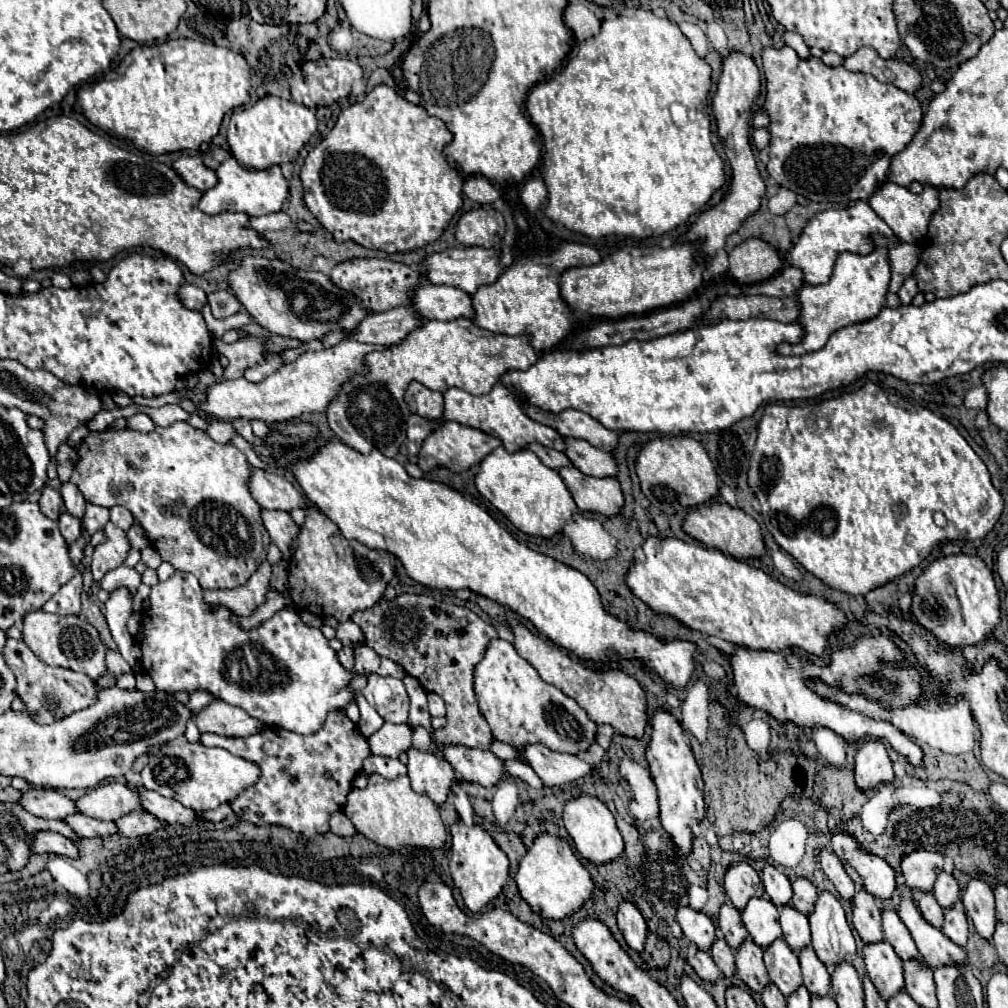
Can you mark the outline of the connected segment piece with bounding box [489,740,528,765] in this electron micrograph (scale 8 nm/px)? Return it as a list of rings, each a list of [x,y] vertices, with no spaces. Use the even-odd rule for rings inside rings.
[[[494,740],[489,748],[500,759],[514,759],[514,761],[520,761],[520,763],[528,765],[528,761],[518,753],[518,749],[514,749],[510,744]]]

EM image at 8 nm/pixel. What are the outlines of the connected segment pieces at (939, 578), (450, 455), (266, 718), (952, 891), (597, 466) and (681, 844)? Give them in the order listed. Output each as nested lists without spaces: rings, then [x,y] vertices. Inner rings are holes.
[[[950,555],[930,563],[916,579],[912,595],[912,615],[940,643],[952,649],[982,643],[1000,621],[1000,597],[992,571],[978,555]]]
[[[444,421],[438,425],[438,429],[434,429],[420,453],[418,453],[418,465],[424,473],[432,471],[434,467],[446,467],[450,471],[464,471],[464,469],[470,469],[472,465],[478,465],[488,453],[492,453],[496,447],[500,447],[502,441],[498,441],[496,437],[490,437],[488,433],[480,431],[480,429],[474,429],[474,427],[468,427],[468,425],[460,425],[456,421]]]
[[[176,571],[170,579],[152,587],[150,609],[144,611],[142,617],[144,637],[140,635],[140,649],[142,667],[154,679],[156,689],[166,693],[194,693],[198,689],[206,689],[214,697],[242,707],[250,717],[260,719],[268,727],[280,727],[300,735],[316,733],[324,725],[328,713],[344,711],[348,703],[356,701],[356,693],[350,683],[358,673],[354,669],[346,669],[338,661],[336,651],[328,645],[322,631],[304,625],[296,611],[280,609],[272,615],[272,619],[264,621],[252,631],[242,631],[240,627],[232,625],[230,609],[220,607],[210,613],[208,607],[210,605],[202,601],[202,587],[192,573]]]
[[[940,873],[934,885],[934,897],[942,909],[950,909],[960,899],[960,887],[954,879],[954,875]]]
[[[566,439],[566,457],[578,467],[582,473],[592,475],[592,477],[616,477],[618,475],[618,465],[614,457],[590,445],[588,441],[582,439]]]
[[[662,709],[656,711],[652,719],[652,741],[646,749],[646,761],[650,765],[650,773],[658,789],[660,823],[670,843],[674,845],[676,855],[690,855],[692,839],[694,839],[692,827],[700,823],[706,813],[706,805],[702,797],[704,781],[700,775],[700,767],[692,755],[692,749],[686,743],[686,735],[672,713],[666,713]]]

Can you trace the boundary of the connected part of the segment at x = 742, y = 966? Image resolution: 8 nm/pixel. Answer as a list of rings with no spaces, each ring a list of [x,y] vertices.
[[[750,937],[742,943],[742,947],[736,951],[736,975],[746,983],[750,991],[762,993],[762,989],[770,983],[764,961],[762,961],[762,949],[750,941]]]

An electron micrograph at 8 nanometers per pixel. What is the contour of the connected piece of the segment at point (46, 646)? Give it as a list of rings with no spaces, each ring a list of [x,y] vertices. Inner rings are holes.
[[[30,611],[30,613],[26,613],[26,617],[22,621],[22,635],[24,635],[24,643],[46,665],[80,671],[80,673],[90,675],[92,679],[100,679],[108,673],[108,667],[106,667],[106,661],[104,661],[106,645],[102,643],[94,625],[90,625],[86,619],[80,619],[76,615],[54,617],[52,613]]]

